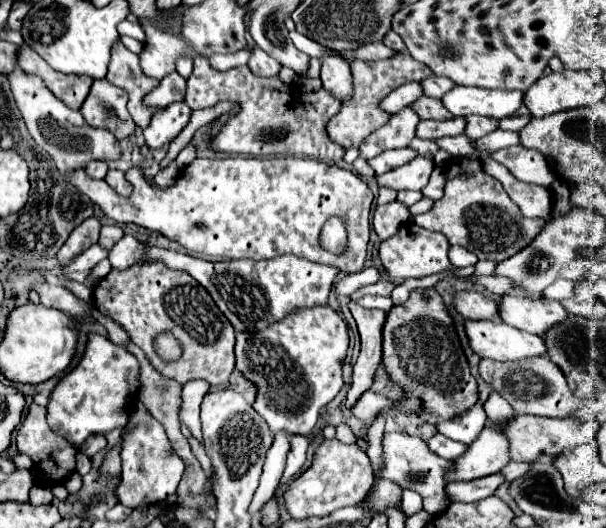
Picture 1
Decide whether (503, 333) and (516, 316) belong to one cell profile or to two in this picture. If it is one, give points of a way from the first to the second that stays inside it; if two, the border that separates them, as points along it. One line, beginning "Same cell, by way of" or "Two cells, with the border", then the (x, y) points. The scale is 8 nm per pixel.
Two cells, with the border (499, 319), (519, 330), (543, 337)

